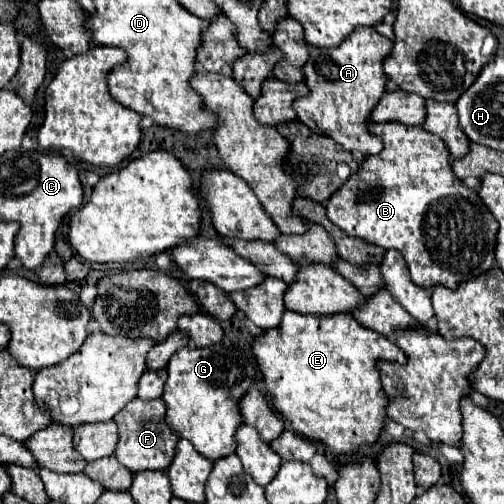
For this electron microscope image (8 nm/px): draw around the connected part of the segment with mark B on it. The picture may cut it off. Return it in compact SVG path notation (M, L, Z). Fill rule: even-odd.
M369 123L369 131L383 139L383 151L365 157L357 173L353 173L351 179L329 197L327 217L353 237L363 237L383 249L403 251L411 281L419 287L433 287L435 283L441 283L455 289L461 281L495 267L493 249L497 221L477 193L467 189L457 177L453 177L453 171L449 171L449 151L445 143L423 127L409 127L401 123Z

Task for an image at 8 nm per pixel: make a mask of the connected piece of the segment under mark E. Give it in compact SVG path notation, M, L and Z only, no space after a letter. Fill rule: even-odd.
M285 309L279 327L265 329L253 339L251 353L263 375L273 407L291 423L295 433L323 441L333 453L353 453L359 445L373 445L379 439L379 431L383 429L383 421L387 419L387 397L385 393L381 393L375 361L405 359L401 349L389 337L381 337L379 333L359 325L349 313L313 317Z

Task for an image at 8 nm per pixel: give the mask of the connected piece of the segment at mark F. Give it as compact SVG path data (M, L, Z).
M133 399L117 417L113 417L119 429L119 443L115 447L115 457L121 465L125 465L131 473L137 471L165 471L169 461L173 459L173 449L177 445L177 435L171 433L169 425L165 423L165 403L161 399L141 401Z

